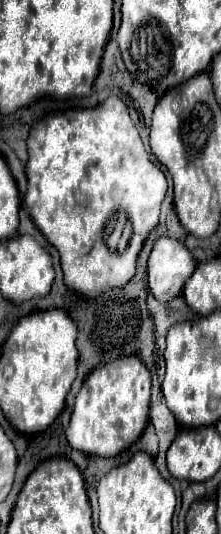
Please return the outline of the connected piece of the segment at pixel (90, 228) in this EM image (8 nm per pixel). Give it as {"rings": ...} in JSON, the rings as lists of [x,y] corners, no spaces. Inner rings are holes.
{"rings":[[[109,96],[103,104],[95,108],[72,108],[49,114],[35,122],[27,140],[29,146],[29,162],[27,162],[27,194],[25,204],[35,226],[43,232],[43,236],[57,248],[61,256],[61,268],[65,276],[65,284],[83,294],[87,300],[95,300],[101,292],[109,288],[123,288],[135,274],[137,256],[143,248],[147,234],[155,228],[159,220],[159,208],[167,192],[167,178],[159,166],[149,160],[149,154],[141,142],[137,126],[133,124],[127,106],[121,98]],[[79,188],[91,196],[91,206],[83,208],[75,198],[73,190]],[[113,212],[127,212],[133,222],[133,258],[117,258],[103,238],[105,222]]]}

